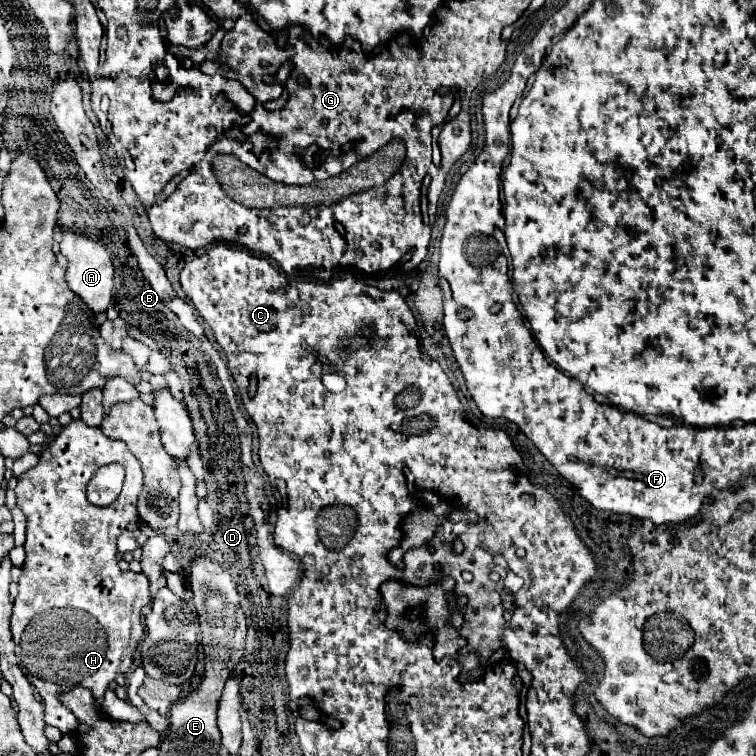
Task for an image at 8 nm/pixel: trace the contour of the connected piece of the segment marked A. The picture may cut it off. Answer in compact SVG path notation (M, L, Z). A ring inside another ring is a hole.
M63 231L61 239L61 253L67 257L67 285L73 293L77 293L93 313L103 313L111 303L111 289L113 289L113 263L111 255L93 239L85 239L73 231Z

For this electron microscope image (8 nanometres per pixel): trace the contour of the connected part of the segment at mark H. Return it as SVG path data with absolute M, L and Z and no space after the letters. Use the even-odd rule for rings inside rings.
M75 419L71 421L69 425L65 425L59 435L55 435L55 439L43 449L43 453L39 455L39 463L25 471L21 477L19 477L19 483L15 487L15 493L17 493L17 507L25 513L27 517L27 541L25 541L25 551L27 551L27 557L25 557L25 563L23 563L23 575L19 577L19 593L13 601L13 615L11 615L11 633L13 633L13 641L15 645L19 645L19 667L25 671L25 677L29 679L29 683L39 691L39 697L43 699L43 705L45 705L45 723L47 725L53 725L57 727L63 735L75 731L75 725L77 725L77 719L71 711L67 711L67 707L61 703L61 697L63 693L67 693L69 689L81 685L81 687L87 687L93 691L95 695L95 701L97 705L101 705L101 697L105 693L105 689L109 687L109 683L119 675L119 673L127 673L133 665L133 653L139 645L139 641L143 639L145 635L145 629L143 629L143 607L151 601L151 593L149 593L149 579L145 575L137 575L133 571L121 571L119 565L117 565L117 537L121 535L123 529L127 529L129 523L135 523L139 519L137 515L137 495L139 495L139 489L143 485L143 471L141 471L141 465L139 461L129 453L127 445L123 441L117 441L117 439L111 439L107 437L101 427L89 427L85 425L81 419ZM109 463L119 463L125 467L125 483L123 483L123 491L119 495L119 499L115 503L111 503L109 507L97 507L97 505L91 505L89 499L85 497L85 487L89 483L89 479L93 477L93 473L103 467L103 465L109 465Z

